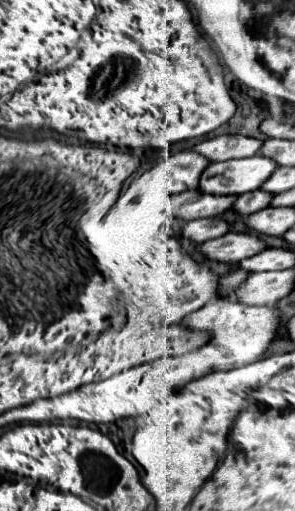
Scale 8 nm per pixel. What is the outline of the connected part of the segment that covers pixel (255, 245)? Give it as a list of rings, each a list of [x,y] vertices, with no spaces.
[[[227,232],[225,236],[217,238],[217,240],[209,240],[203,242],[199,246],[199,250],[211,258],[211,260],[219,260],[219,262],[231,262],[237,264],[239,260],[251,258],[257,252],[265,250],[267,244],[257,236],[257,234],[249,234],[249,232]]]

